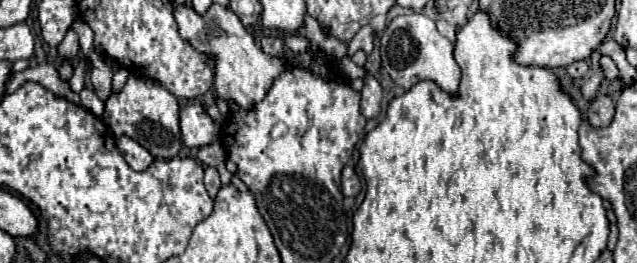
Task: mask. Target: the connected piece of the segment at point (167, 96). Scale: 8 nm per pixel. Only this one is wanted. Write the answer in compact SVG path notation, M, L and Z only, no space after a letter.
M130 76L126 86L120 90L120 94L112 94L106 100L102 120L108 122L110 130L116 134L116 138L130 136L132 140L142 144L154 158L172 160L184 148L178 114L180 114L178 100L166 88L162 88L162 84L158 84L156 80L150 80L150 78Z

